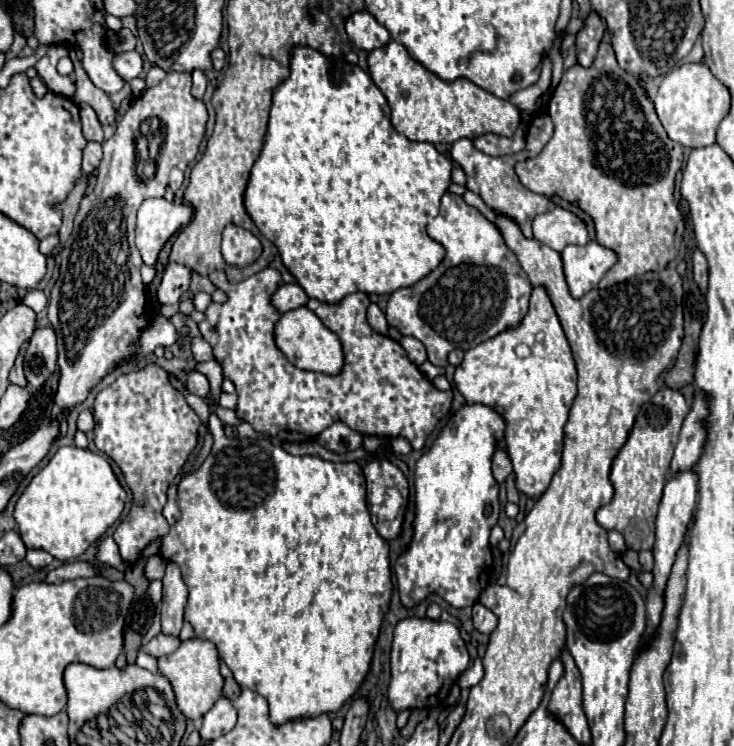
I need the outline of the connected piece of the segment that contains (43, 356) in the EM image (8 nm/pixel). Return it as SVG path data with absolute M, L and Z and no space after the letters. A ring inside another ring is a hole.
M50 326L36 328L24 352L24 374L32 388L40 388L56 370L56 334Z

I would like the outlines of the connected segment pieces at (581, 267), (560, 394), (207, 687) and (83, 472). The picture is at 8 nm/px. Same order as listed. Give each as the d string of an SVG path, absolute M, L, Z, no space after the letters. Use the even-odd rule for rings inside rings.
M596 240L584 246L566 246L562 250L564 274L574 298L598 288L602 276L616 264L616 252L600 246Z
M544 286L532 290L528 314L520 324L464 354L462 364L456 368L454 384L468 402L488 404L506 416L506 444L516 472L516 486L530 498L538 498L560 468L564 424L578 392L572 350ZM524 345L529 350L519 349Z
M202 638L184 640L176 652L158 660L158 670L170 680L176 694L178 708L188 720L200 720L222 696L224 678L220 674L220 656L216 646L208 640Z
M60 446L52 460L32 478L20 496L14 518L26 548L40 548L58 560L76 560L88 546L98 542L120 518L126 504L126 490L120 486L110 462L78 446Z

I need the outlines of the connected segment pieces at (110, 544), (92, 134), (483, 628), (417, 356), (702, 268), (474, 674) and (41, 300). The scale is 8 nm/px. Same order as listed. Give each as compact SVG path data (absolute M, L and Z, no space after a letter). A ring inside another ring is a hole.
M108 536L108 538L104 538L104 540L100 542L100 546L98 546L98 560L100 560L102 564L108 564L108 566L120 570L120 572L126 572L126 568L128 568L128 562L124 562L124 560L120 558L118 546L116 546L116 542L114 542L112 536Z
M80 106L80 120L82 120L82 134L86 140L102 142L102 126L96 118L96 112L90 106Z
M476 602L474 606L472 606L472 620L474 620L474 628L478 630L478 632L486 632L486 634L490 634L494 628L496 628L496 622L498 622L498 618L496 618L496 614L492 612L492 610L488 610L484 604L480 604L480 602Z
M404 336L404 338L400 340L400 344L404 346L408 358L412 358L412 362L414 362L416 366L422 366L422 364L426 362L426 350L424 350L424 344L422 344L422 342L418 342L418 340L412 338L412 336Z
M696 248L694 256L692 256L692 266L694 266L694 282L698 284L698 288L704 292L706 284L708 284L708 262L704 258L704 254Z
M477 657L472 663L472 666L468 670L462 672L462 676L458 678L458 686L460 688L472 688L476 686L484 676L484 668L482 664L482 659Z
M30 290L26 296L24 296L24 300L22 300L26 306L30 306L34 312L40 312L40 310L44 310L46 308L46 296L44 296L44 292L40 292L40 290Z

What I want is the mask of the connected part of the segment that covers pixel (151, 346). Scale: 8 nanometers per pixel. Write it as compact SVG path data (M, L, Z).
M156 316L150 326L144 330L142 338L140 338L140 354L148 354L154 352L158 346L172 346L177 340L177 330L171 321L164 316Z

